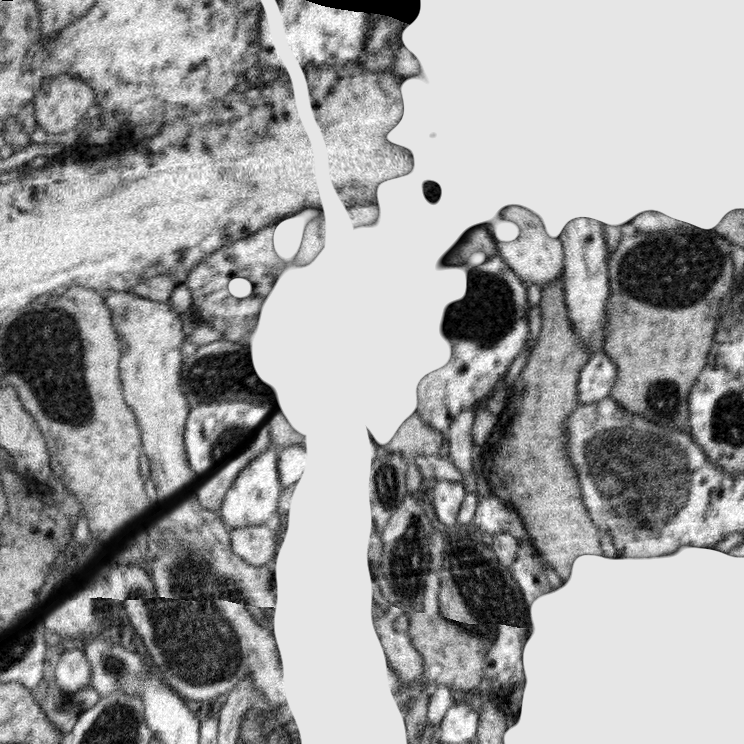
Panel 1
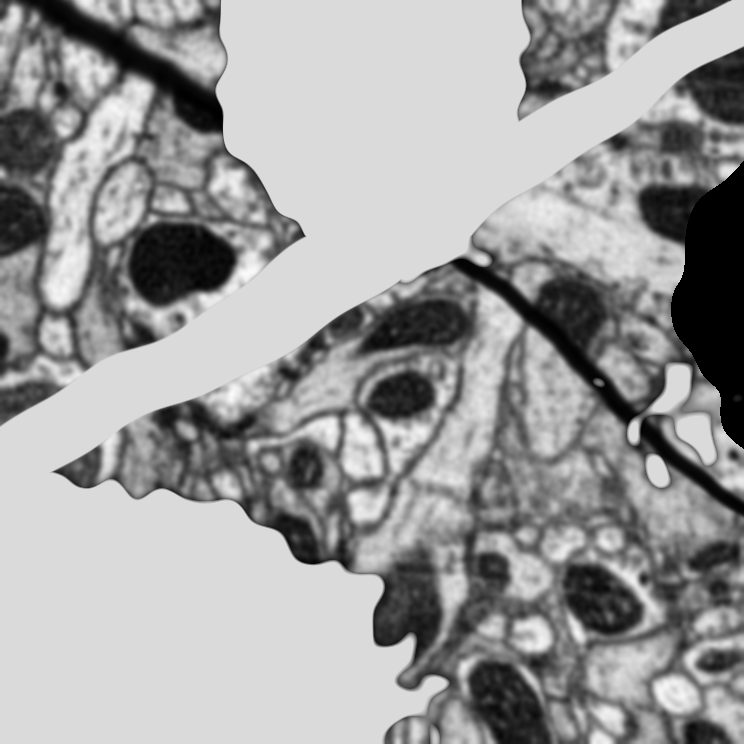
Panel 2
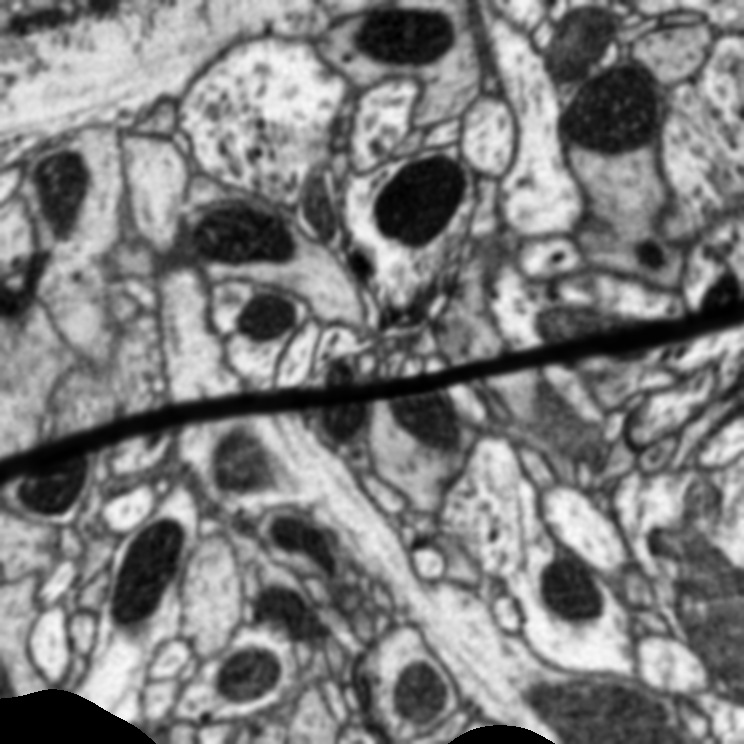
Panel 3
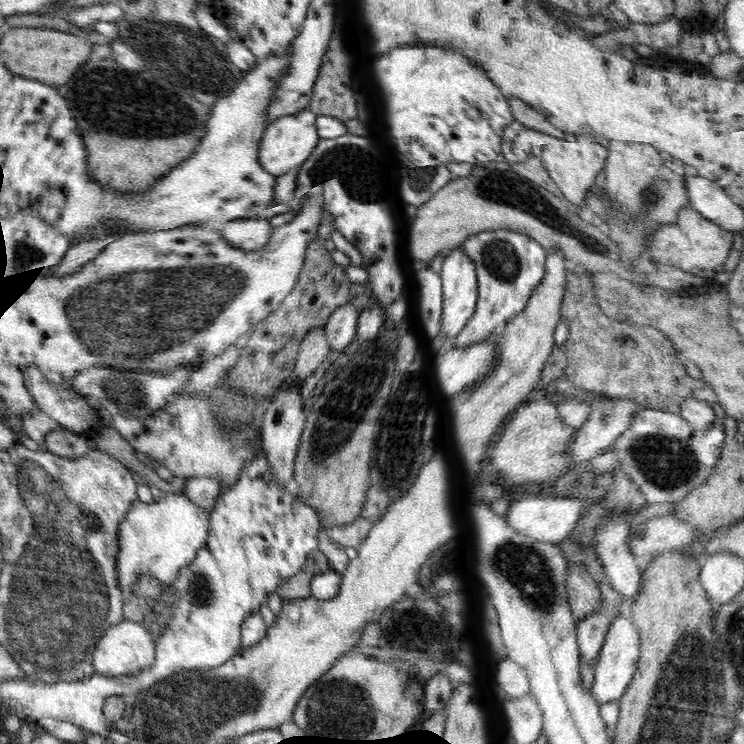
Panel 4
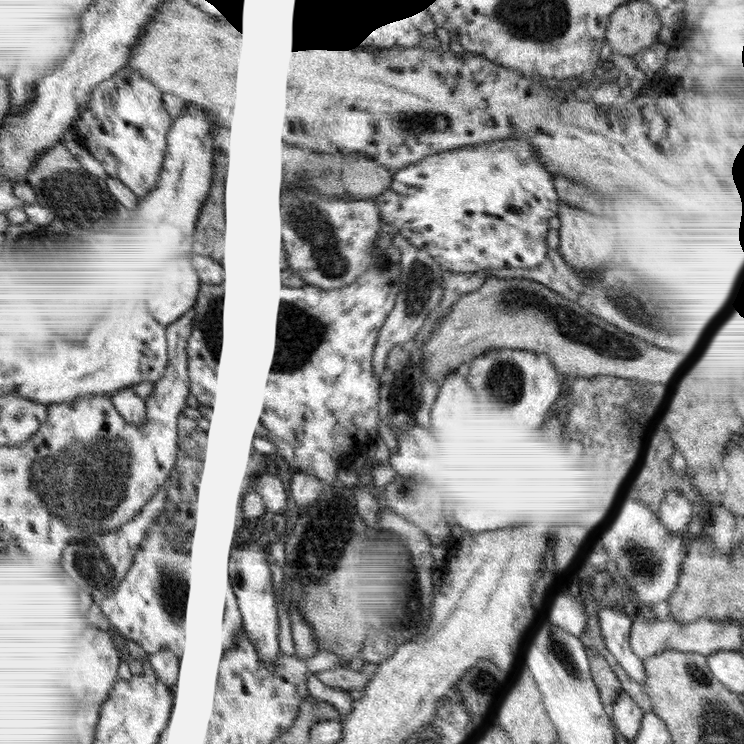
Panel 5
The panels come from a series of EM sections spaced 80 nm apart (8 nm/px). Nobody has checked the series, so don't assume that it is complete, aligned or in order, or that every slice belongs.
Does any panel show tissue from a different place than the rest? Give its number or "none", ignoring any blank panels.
none

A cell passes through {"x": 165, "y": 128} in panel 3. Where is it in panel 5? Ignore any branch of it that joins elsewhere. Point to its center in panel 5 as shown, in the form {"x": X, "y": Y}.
{"x": 570, "y": 193}

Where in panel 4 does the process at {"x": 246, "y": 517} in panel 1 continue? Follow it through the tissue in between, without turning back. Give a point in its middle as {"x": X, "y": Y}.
{"x": 459, "y": 277}

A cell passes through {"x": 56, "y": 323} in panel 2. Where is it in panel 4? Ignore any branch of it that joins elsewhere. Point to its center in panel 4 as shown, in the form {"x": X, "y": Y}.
{"x": 251, "y": 231}

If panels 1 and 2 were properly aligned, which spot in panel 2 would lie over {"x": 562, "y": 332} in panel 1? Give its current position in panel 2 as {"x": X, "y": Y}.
{"x": 89, "y": 283}

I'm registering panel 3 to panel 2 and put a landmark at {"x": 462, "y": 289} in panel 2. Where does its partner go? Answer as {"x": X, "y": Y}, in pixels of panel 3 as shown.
{"x": 203, "y": 195}

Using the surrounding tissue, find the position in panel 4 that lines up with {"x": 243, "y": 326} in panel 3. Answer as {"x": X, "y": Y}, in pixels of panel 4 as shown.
{"x": 514, "y": 271}

